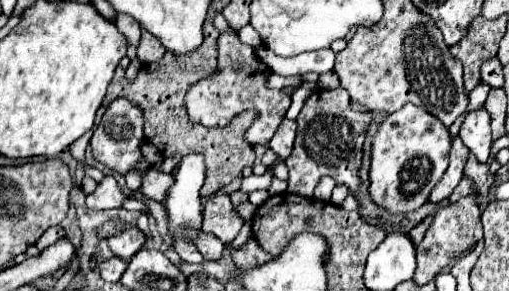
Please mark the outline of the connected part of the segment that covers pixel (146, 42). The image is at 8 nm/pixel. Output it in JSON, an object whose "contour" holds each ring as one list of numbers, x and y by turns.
{"contour":[[142,30,142,40,140,40,140,46,138,46,138,60,142,64,158,62,164,56,164,52,166,50,160,46,160,42,156,38,152,38,152,34]]}

